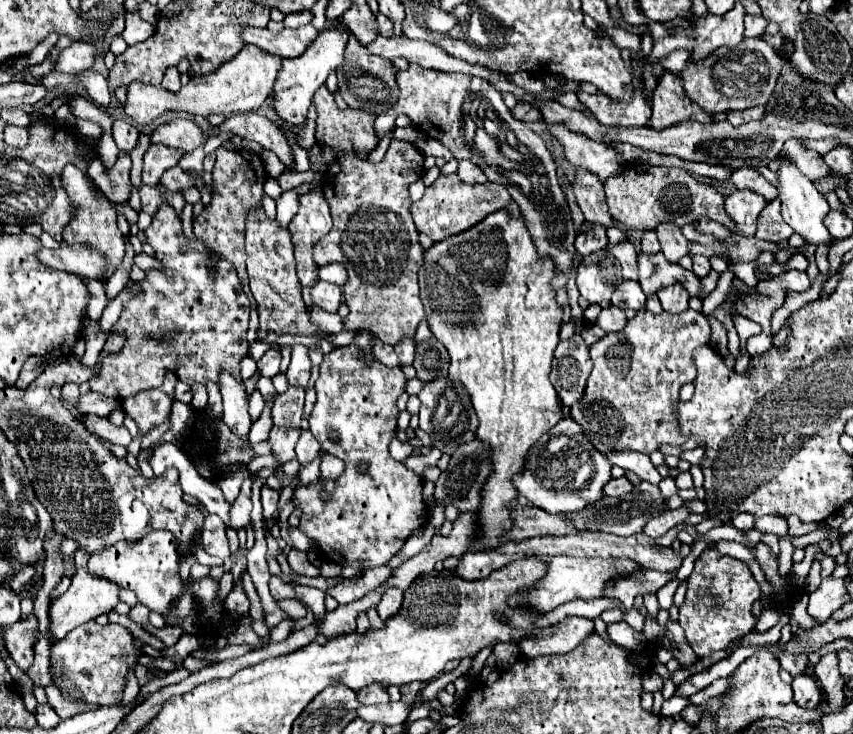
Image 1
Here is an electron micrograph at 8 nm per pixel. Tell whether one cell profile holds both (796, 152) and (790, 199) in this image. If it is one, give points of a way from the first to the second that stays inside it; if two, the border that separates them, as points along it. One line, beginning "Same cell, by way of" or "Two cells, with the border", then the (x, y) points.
Two cells, with the border (788, 161), (790, 163), (795, 163), (799, 167), (799, 170), (805, 176), (807, 176), (807, 178), (810, 178), (815, 183)

